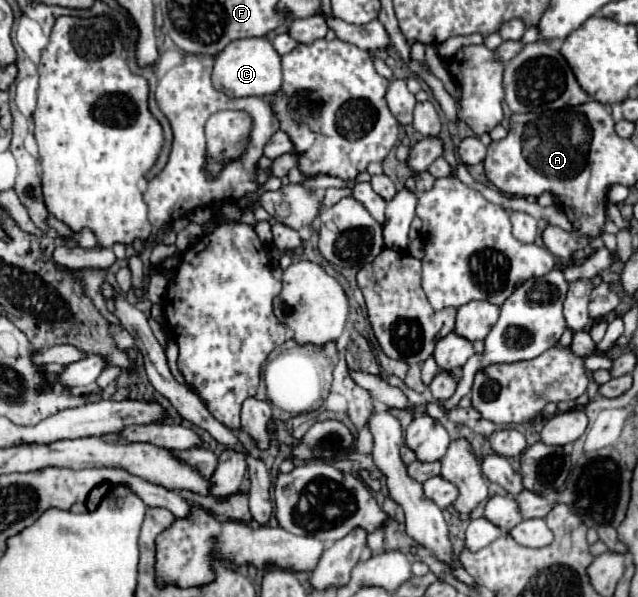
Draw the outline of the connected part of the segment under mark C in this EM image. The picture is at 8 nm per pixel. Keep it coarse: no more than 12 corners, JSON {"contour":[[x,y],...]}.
{"contour":[[267,37],[237,39],[217,57],[213,87],[229,97],[281,89]]}

